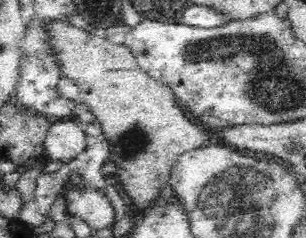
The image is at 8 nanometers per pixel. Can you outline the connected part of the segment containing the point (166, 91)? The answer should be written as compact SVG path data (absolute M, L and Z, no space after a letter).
M44 18L42 26L45 29L47 45L59 67L60 77L72 79L78 85L80 94L76 102L88 107L88 110L96 116L104 137L108 139L108 142L112 142L110 161L118 168L116 173L118 173L125 193L135 206L135 213L144 211L147 203L169 183L171 169L178 156L182 152L210 143L211 136L208 128L192 123L186 118L175 102L173 91L150 77L137 64L137 59L128 46L123 43L113 44L102 33L88 33L74 26L70 21Z

